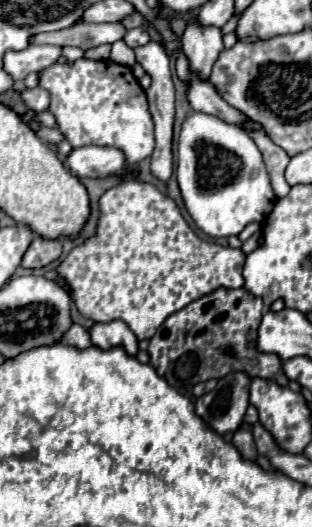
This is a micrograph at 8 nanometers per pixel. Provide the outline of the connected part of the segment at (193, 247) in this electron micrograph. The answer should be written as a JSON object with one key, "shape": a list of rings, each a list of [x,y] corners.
{"shape":[[[132,180],[108,190],[100,198],[98,234],[74,248],[58,266],[58,274],[68,280],[72,290],[70,296],[84,316],[94,322],[124,320],[138,340],[150,340],[170,314],[178,312],[192,300],[198,300],[220,286],[242,288],[244,260],[246,254],[242,250],[202,240],[182,218],[176,202],[162,194],[154,184]]]}

